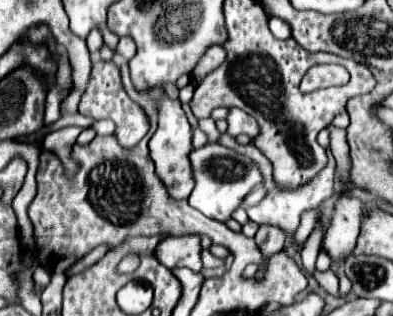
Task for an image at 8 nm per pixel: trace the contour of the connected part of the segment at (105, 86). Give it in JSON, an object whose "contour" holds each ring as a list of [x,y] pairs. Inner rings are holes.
{"contour":[[[110,62],[110,66],[104,66],[104,80],[96,80],[96,96],[82,96],[80,106],[78,106],[80,114],[84,116],[92,116],[96,120],[104,120],[110,118],[112,122],[116,122],[116,138],[122,146],[132,148],[136,146],[148,132],[150,124],[148,124],[148,116],[144,114],[144,110],[132,102],[128,98],[128,94],[122,88],[122,80],[120,80],[120,70],[114,62]]]}

